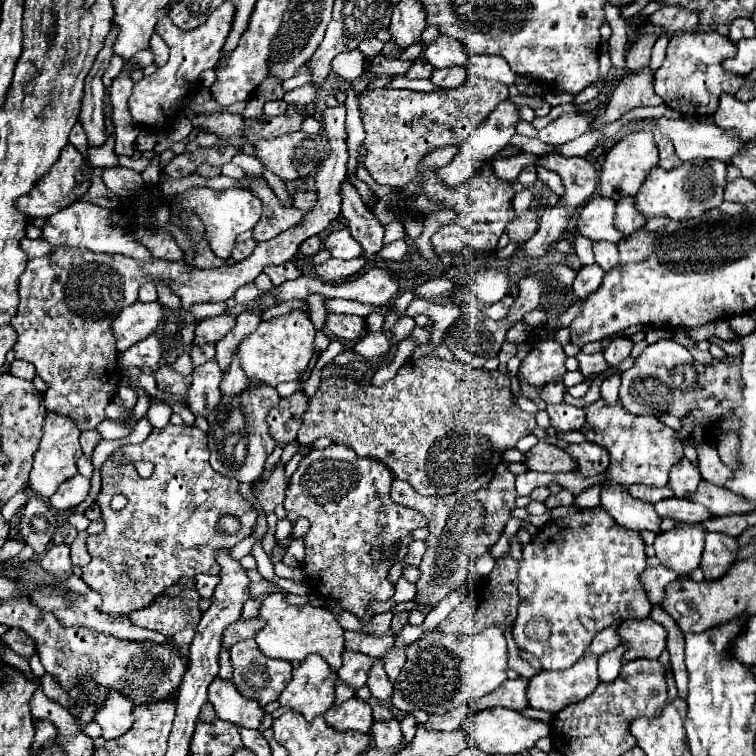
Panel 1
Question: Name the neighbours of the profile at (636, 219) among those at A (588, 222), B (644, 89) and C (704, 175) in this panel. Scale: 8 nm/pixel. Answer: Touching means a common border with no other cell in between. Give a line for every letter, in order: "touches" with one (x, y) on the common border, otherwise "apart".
A: touches (614, 222)
B: apart
C: touches (637, 209)

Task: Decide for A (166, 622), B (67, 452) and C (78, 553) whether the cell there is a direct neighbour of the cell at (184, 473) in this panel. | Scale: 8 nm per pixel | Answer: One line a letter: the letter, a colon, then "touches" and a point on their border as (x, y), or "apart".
A: touches (161, 593)
B: apart
C: touches (88, 552)

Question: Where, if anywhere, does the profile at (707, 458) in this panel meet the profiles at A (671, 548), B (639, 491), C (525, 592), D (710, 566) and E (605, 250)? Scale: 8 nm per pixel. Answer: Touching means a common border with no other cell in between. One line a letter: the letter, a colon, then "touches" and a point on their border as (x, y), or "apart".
A: apart
B: apart
C: apart
D: apart
E: apart

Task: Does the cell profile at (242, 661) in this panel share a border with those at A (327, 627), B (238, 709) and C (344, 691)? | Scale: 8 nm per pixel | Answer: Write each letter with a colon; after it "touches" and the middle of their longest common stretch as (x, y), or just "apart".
A: touches (267, 655)
B: touches (244, 696)
C: apart

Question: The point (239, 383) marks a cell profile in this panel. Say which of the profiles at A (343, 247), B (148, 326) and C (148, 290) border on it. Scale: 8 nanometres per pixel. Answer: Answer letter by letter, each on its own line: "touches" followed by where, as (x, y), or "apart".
A: apart
B: apart
C: apart

